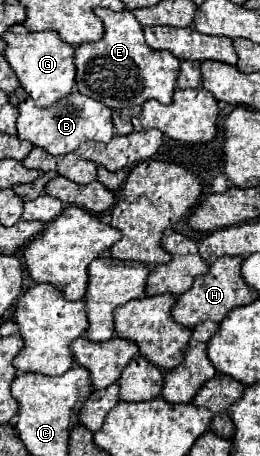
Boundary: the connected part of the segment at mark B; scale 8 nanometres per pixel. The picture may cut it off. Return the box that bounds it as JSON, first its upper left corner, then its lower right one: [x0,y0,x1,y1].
[18,92,114,156]

